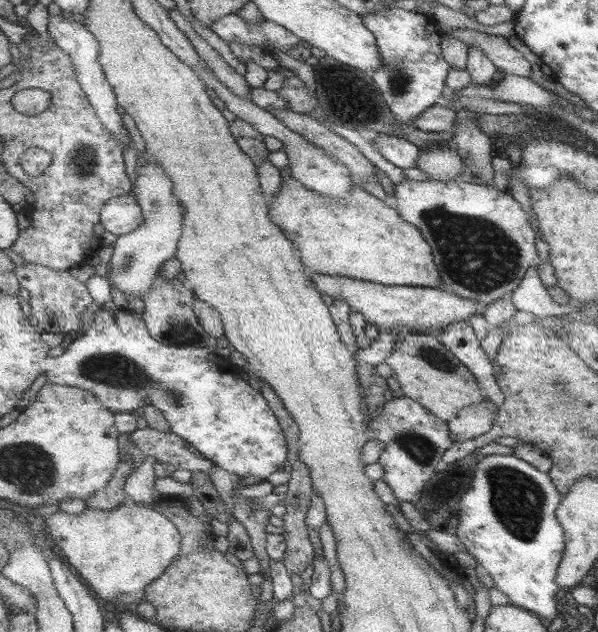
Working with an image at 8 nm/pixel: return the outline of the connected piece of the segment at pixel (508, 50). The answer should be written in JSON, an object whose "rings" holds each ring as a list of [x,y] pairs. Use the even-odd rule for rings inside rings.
{"rings":[[[462,27],[447,31],[447,35],[464,41],[468,47],[481,48],[505,75],[513,74],[528,78],[531,73],[531,65],[527,58],[515,49],[505,36]]]}

